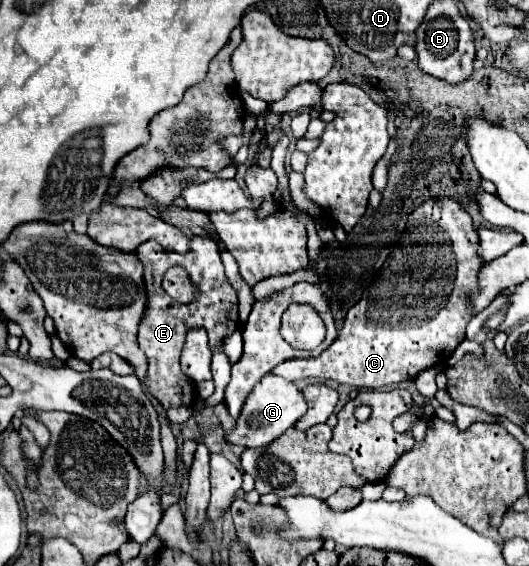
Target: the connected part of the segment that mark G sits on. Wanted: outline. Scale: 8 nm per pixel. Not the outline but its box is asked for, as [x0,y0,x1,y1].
[226,375,308,447]

